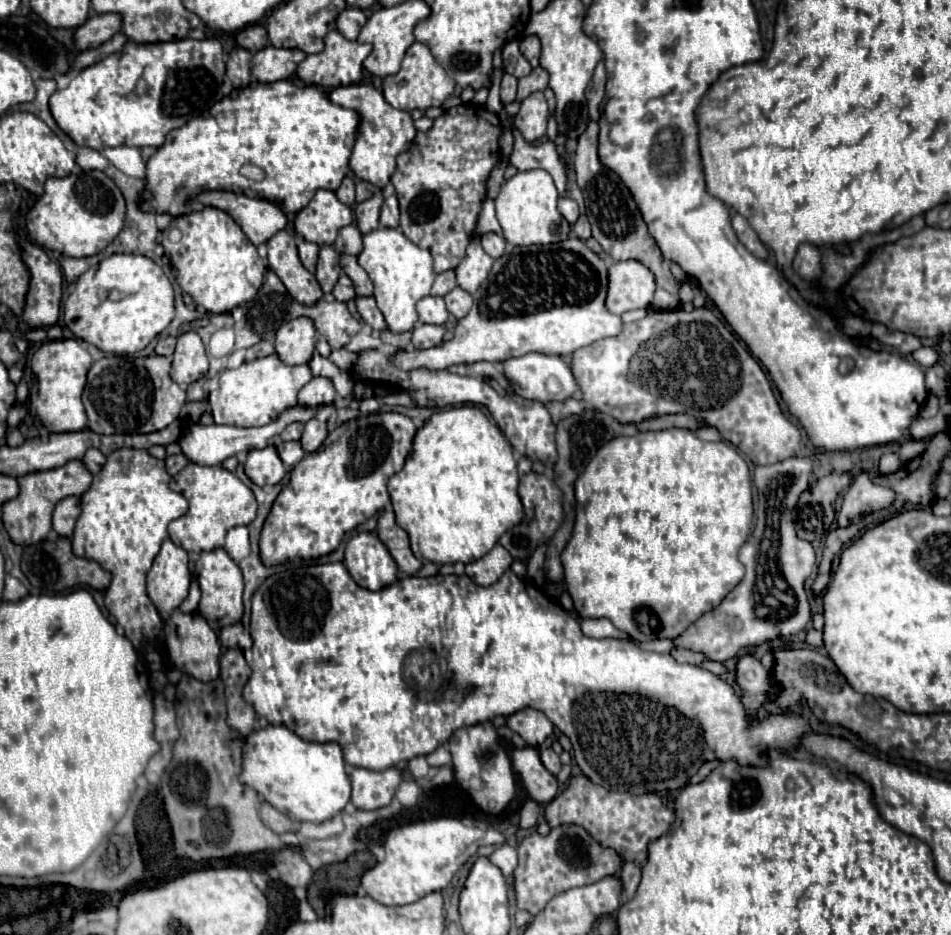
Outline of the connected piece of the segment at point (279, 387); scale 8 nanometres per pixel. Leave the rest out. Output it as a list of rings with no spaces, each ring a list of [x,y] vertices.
[[[277,354],[257,358],[253,362],[243,362],[235,370],[223,370],[219,374],[219,388],[209,394],[209,404],[213,410],[215,424],[233,426],[265,426],[277,420],[285,410],[297,404],[297,392],[311,380],[311,370],[307,364],[285,366]]]

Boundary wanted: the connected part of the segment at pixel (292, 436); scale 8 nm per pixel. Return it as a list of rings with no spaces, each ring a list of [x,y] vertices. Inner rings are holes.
[[[293,422],[289,424],[283,432],[281,432],[281,440],[299,440],[301,432],[303,432],[303,422]]]

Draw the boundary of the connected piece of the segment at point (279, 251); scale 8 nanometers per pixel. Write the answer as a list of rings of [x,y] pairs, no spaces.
[[[279,230],[273,238],[269,238],[267,246],[267,262],[273,272],[281,278],[289,294],[299,304],[315,304],[323,298],[323,292],[313,274],[309,274],[297,254],[295,238],[287,230]]]

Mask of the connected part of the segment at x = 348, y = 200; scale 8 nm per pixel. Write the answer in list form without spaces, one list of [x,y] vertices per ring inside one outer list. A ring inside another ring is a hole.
[[[345,178],[341,182],[341,188],[335,192],[337,198],[345,204],[345,206],[355,206],[355,184],[353,184],[353,178]]]

